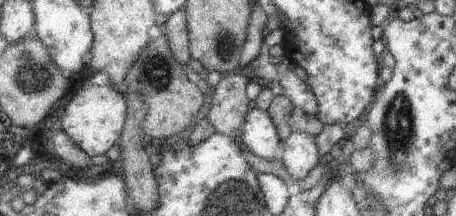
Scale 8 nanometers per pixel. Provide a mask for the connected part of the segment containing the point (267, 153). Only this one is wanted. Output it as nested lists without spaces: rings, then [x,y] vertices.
[[[258,108],[248,110],[239,138],[254,156],[262,160],[280,160],[283,156],[284,143],[267,111]]]

